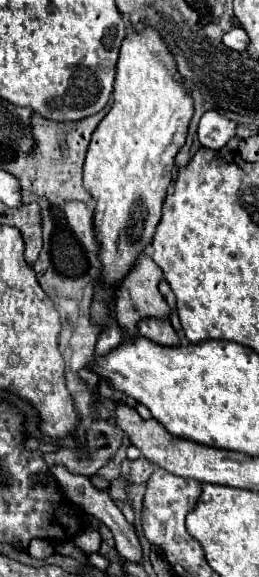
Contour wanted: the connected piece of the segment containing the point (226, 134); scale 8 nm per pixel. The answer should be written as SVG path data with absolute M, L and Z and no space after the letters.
M210 110L202 116L198 126L198 140L204 148L220 150L224 148L236 134L236 122L220 116L218 112Z

